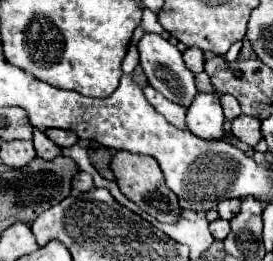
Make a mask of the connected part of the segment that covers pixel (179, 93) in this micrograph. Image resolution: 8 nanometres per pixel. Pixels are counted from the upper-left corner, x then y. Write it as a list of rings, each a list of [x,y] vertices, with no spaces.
[[[151,32],[143,34],[143,38],[139,40],[137,48],[141,50],[139,52],[139,56],[141,56],[141,68],[145,70],[145,74],[149,78],[149,84],[157,92],[161,92],[167,100],[177,102],[177,104],[181,104],[181,106],[187,108],[191,104],[193,96],[197,94],[197,88],[195,88],[195,82],[193,82],[193,72],[189,72],[187,66],[181,60],[179,48],[173,46],[173,44],[169,44],[161,34],[151,34]]]

